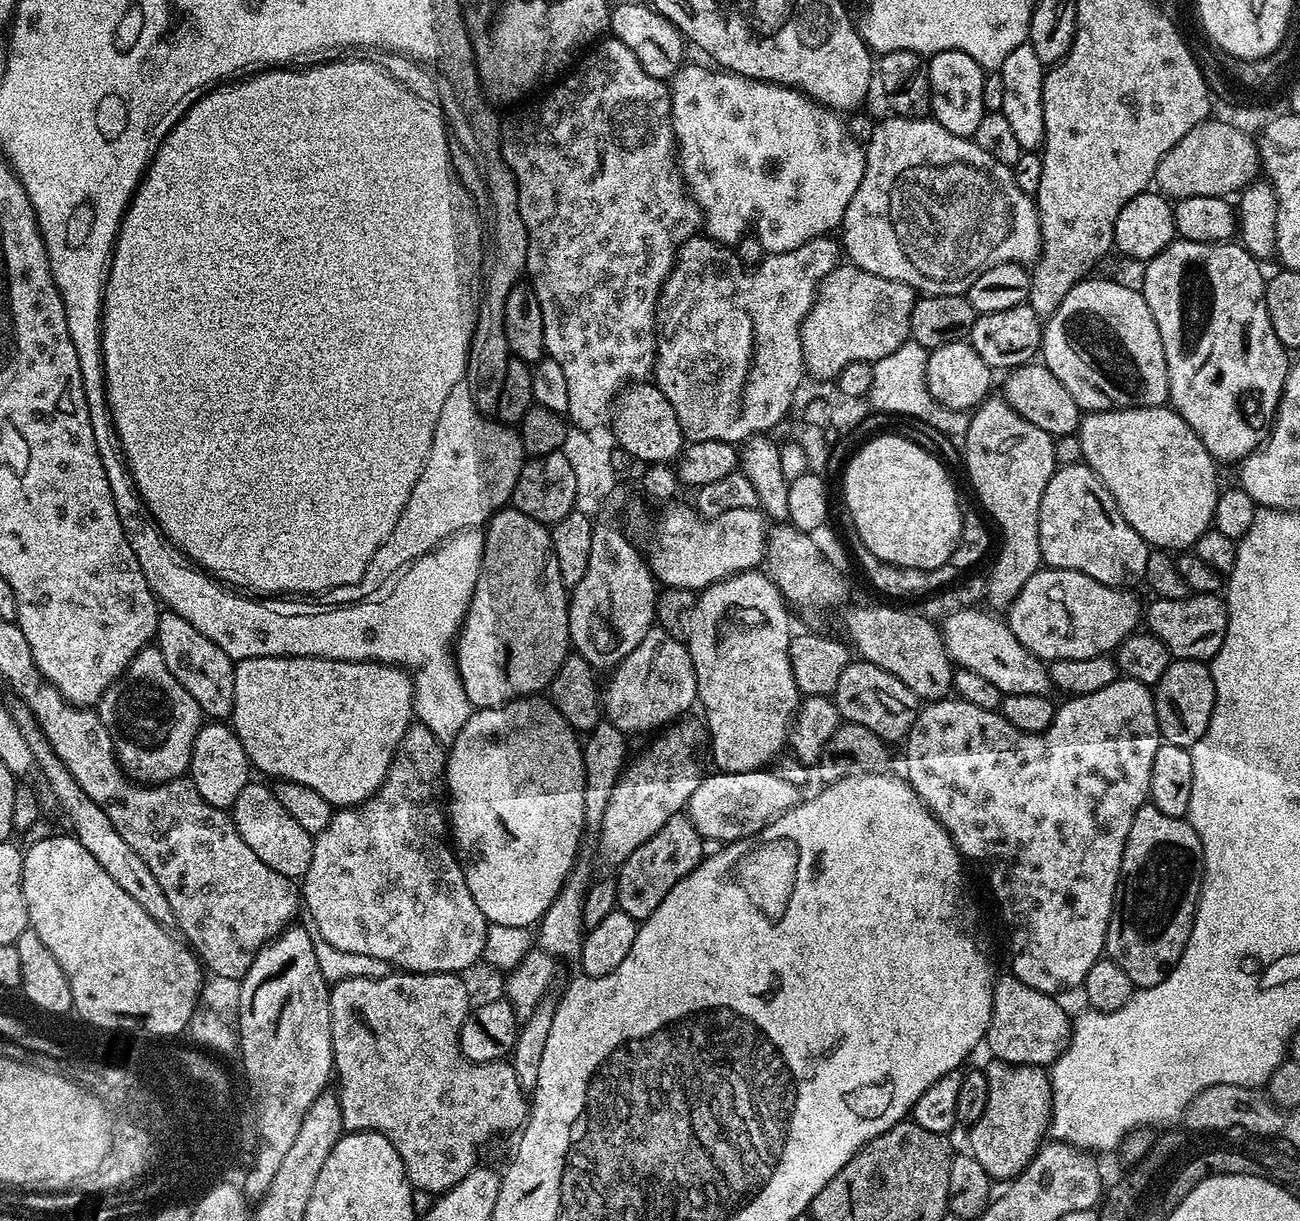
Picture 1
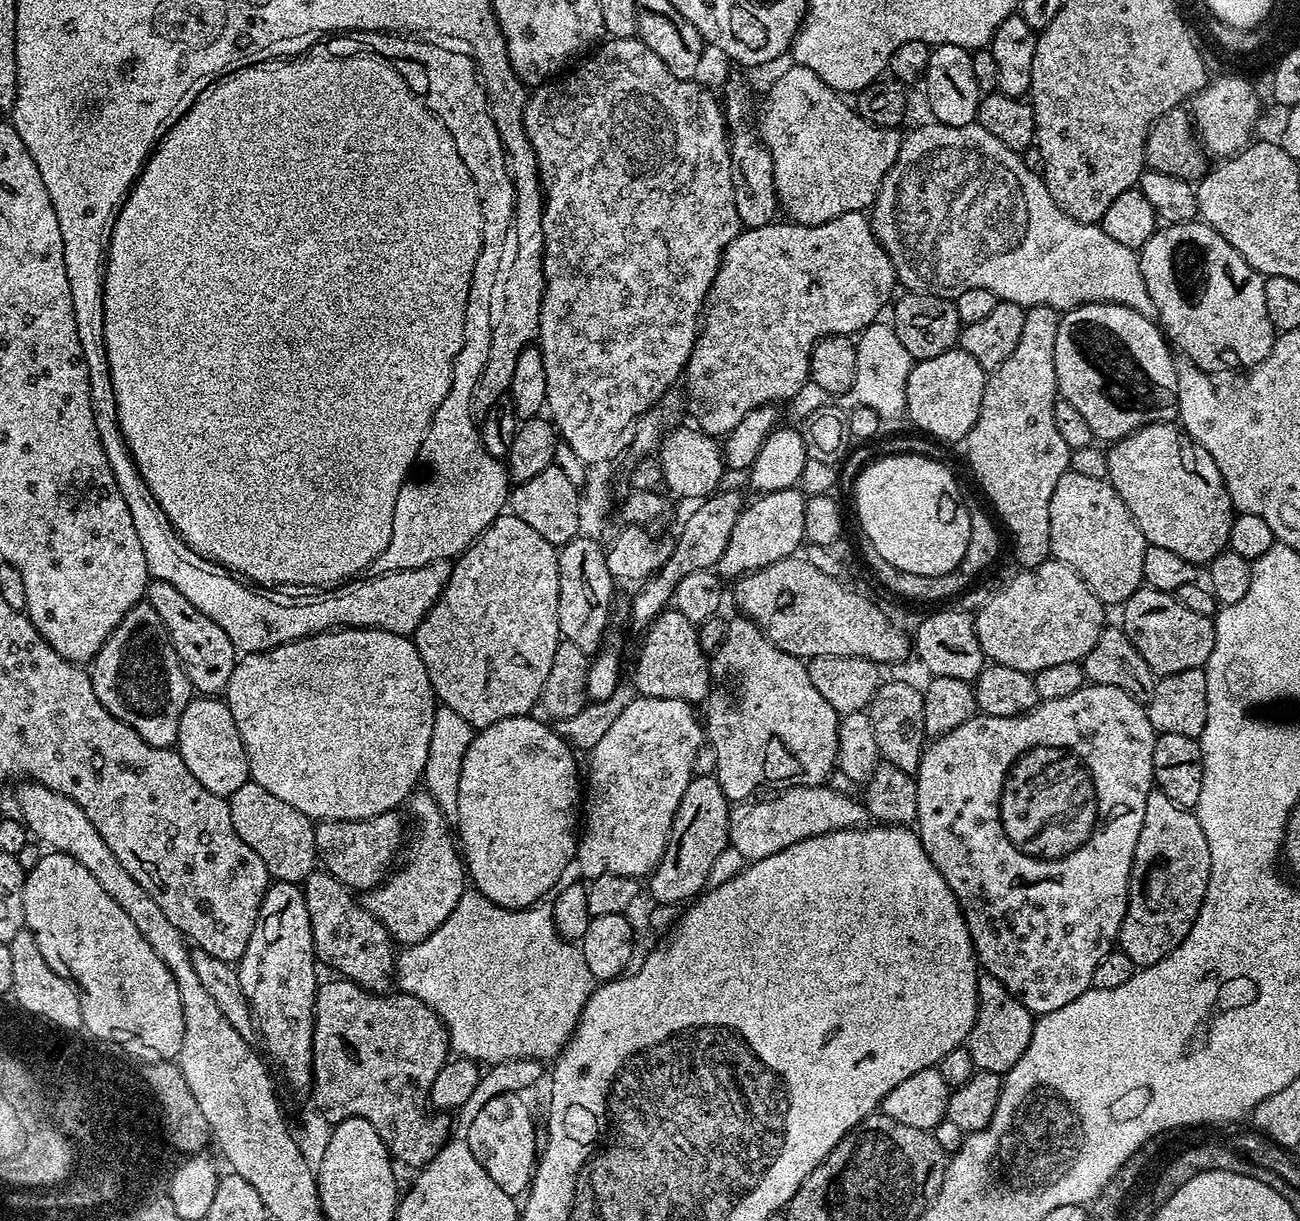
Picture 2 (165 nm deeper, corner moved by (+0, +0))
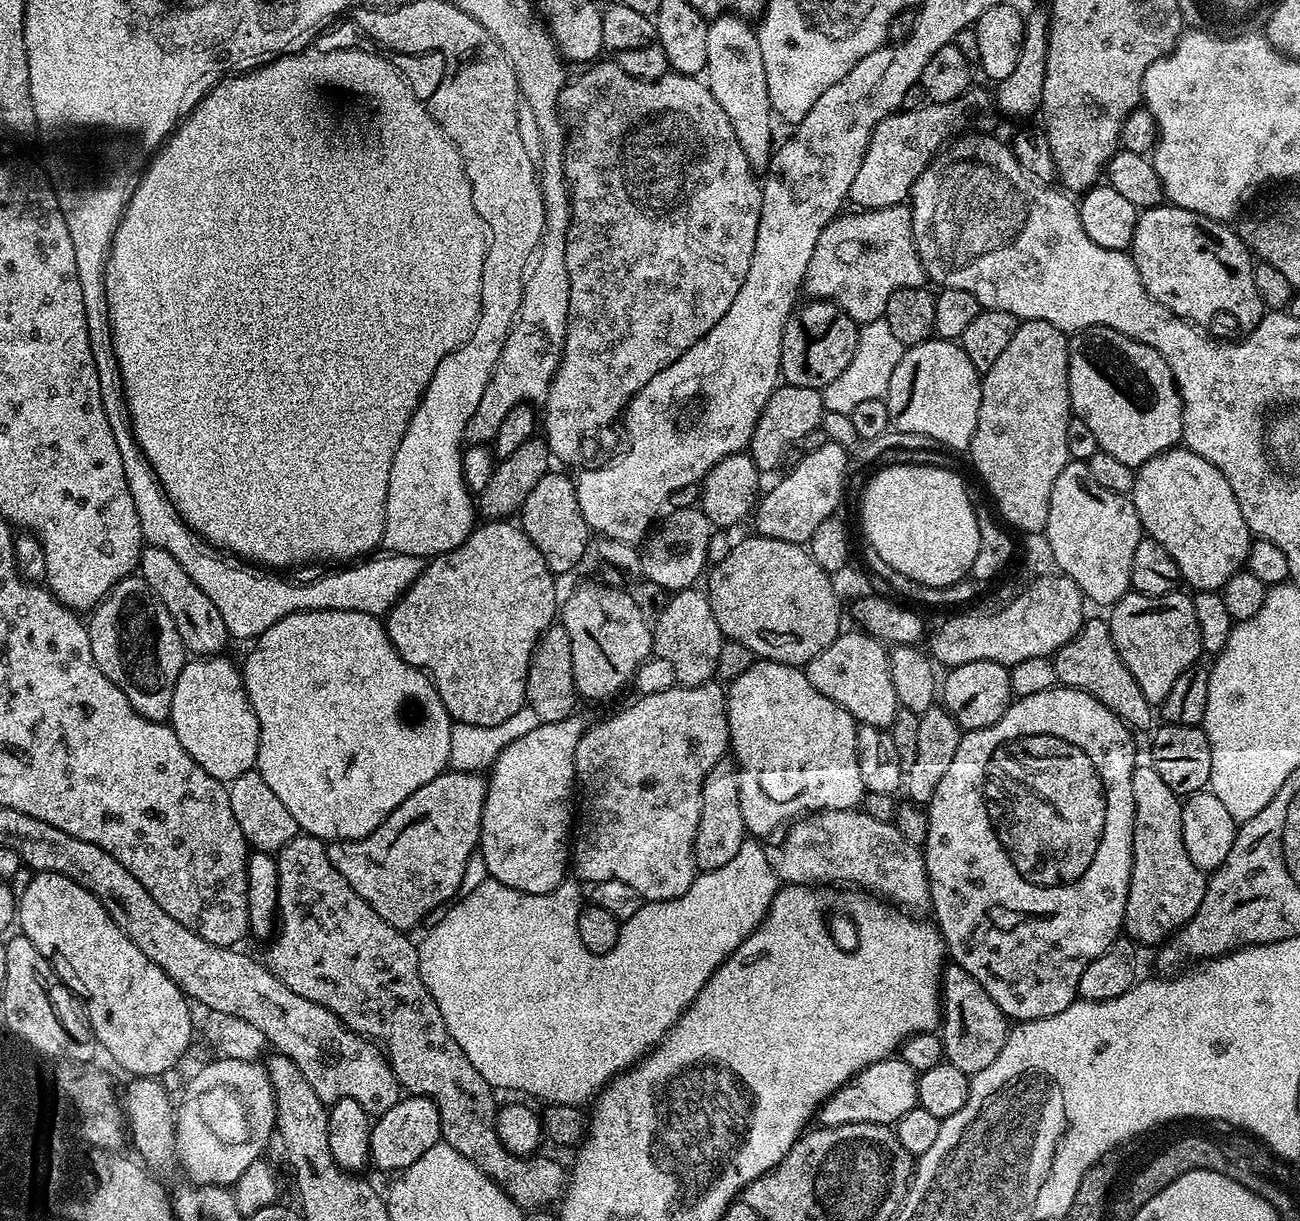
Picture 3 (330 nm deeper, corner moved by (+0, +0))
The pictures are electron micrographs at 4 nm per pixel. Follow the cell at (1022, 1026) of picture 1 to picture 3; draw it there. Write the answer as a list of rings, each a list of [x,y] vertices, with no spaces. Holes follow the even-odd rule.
[[[949,963],[942,977],[942,1019],[938,1029],[939,1038],[944,1043],[945,1061],[958,1066],[958,1070],[962,1070],[965,1074],[986,1070],[986,1066],[990,1066],[990,1062],[998,1058],[1002,1046],[1006,1046],[1009,1027],[1008,1017],[1002,1010],[998,1010],[994,998],[990,998],[990,994],[982,990],[980,983],[970,978],[970,974],[966,974],[966,970],[962,970],[957,964]]]

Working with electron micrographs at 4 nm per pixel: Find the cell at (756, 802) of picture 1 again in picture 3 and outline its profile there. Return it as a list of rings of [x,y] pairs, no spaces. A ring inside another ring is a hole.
[[[826,810],[825,812],[813,812],[809,815],[799,817],[795,822],[787,825],[788,833],[784,836],[784,841],[777,848],[769,847],[767,849],[768,861],[772,864],[772,869],[776,871],[776,877],[781,882],[790,884],[807,884],[809,886],[821,886],[820,884],[853,884],[851,887],[856,890],[863,890],[885,902],[891,902],[893,905],[899,906],[904,910],[916,910],[912,908],[927,909],[930,904],[928,895],[928,875],[926,874],[926,866],[924,865],[924,854],[919,847],[912,845],[899,833],[895,823],[878,822],[863,810]]]

